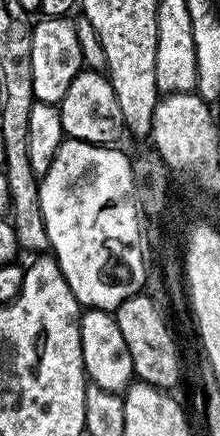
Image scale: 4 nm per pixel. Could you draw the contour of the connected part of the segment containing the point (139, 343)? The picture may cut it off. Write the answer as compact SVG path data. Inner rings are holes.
M138 294L122 301L115 312L118 329L126 337L126 346L130 349L130 361L134 361L135 378L161 389L173 389L180 383L180 351L176 348L176 339L168 328L165 312L159 311L146 294Z

